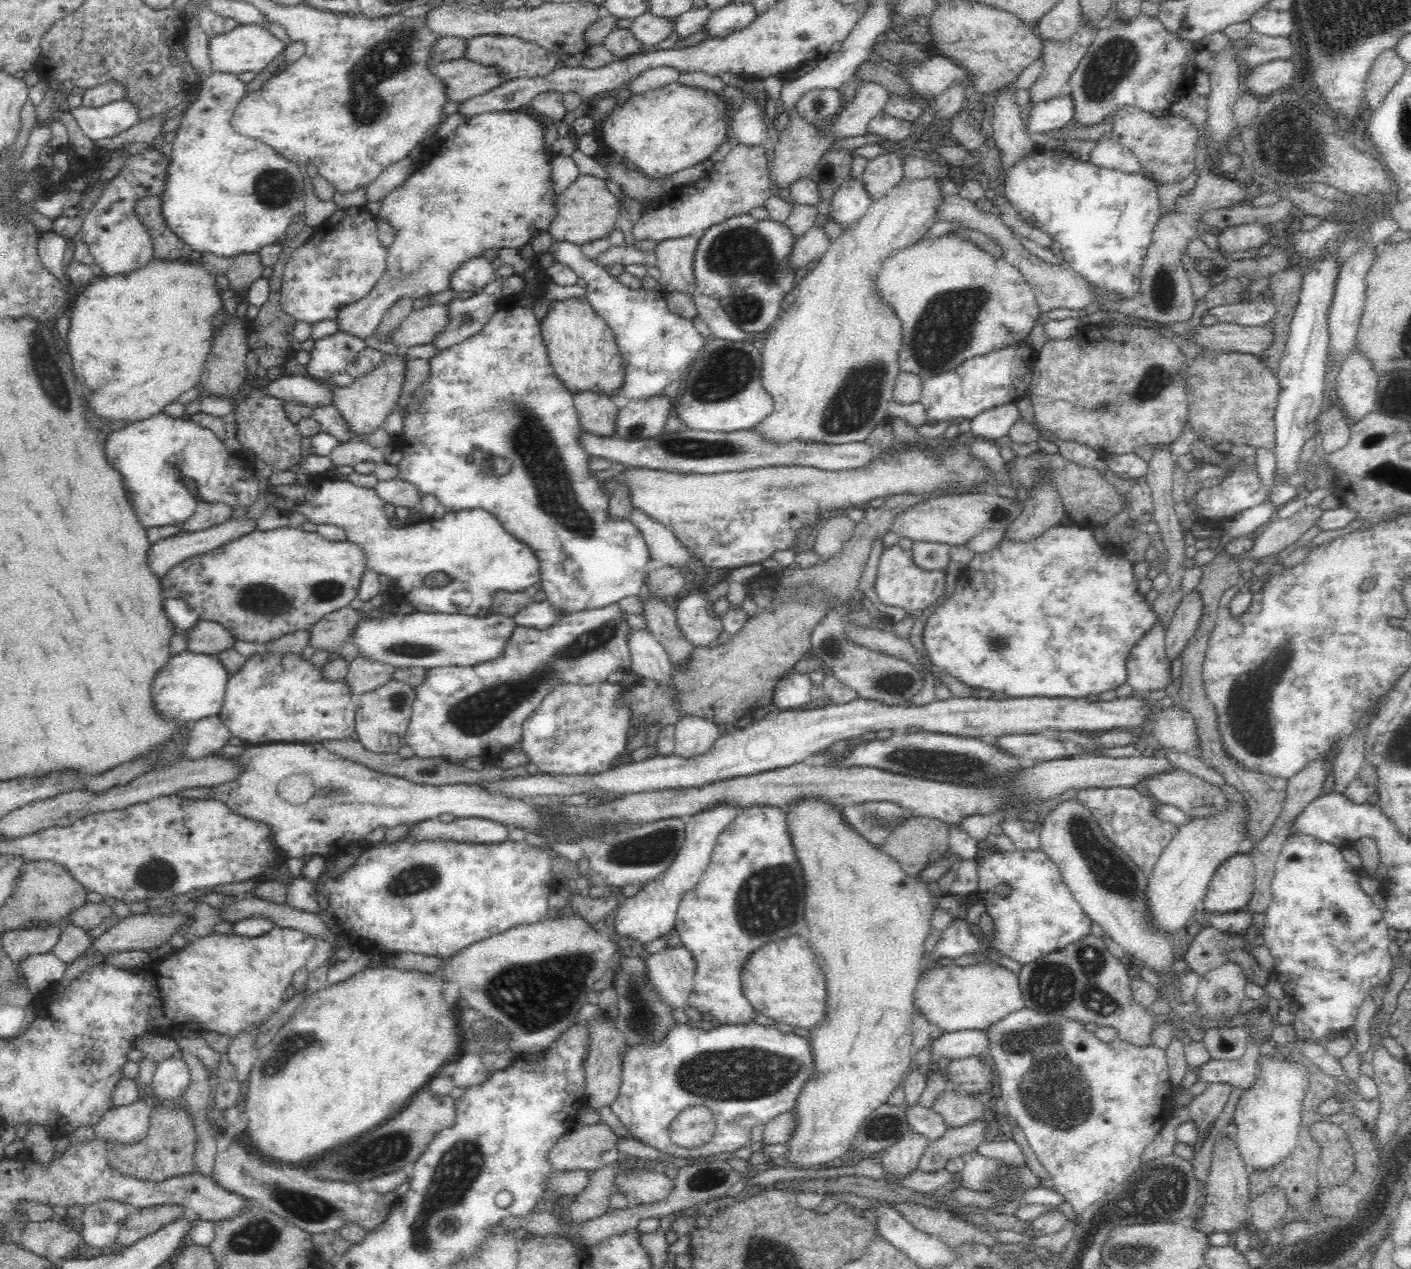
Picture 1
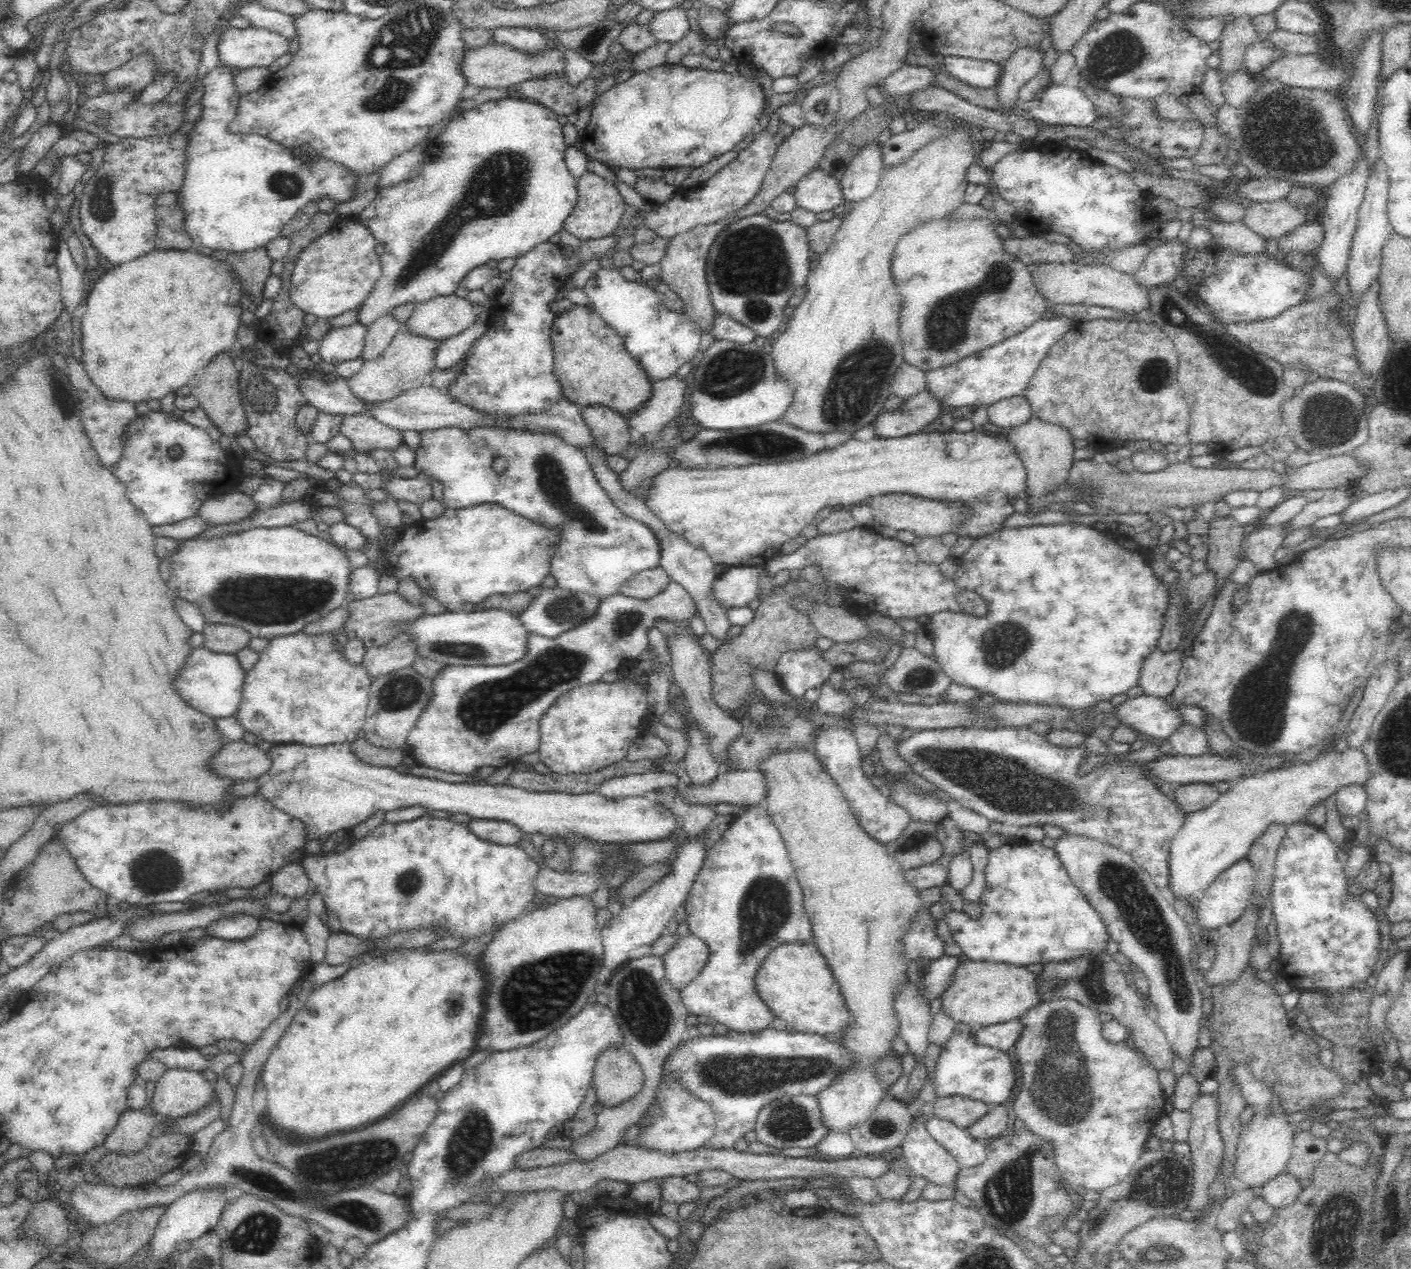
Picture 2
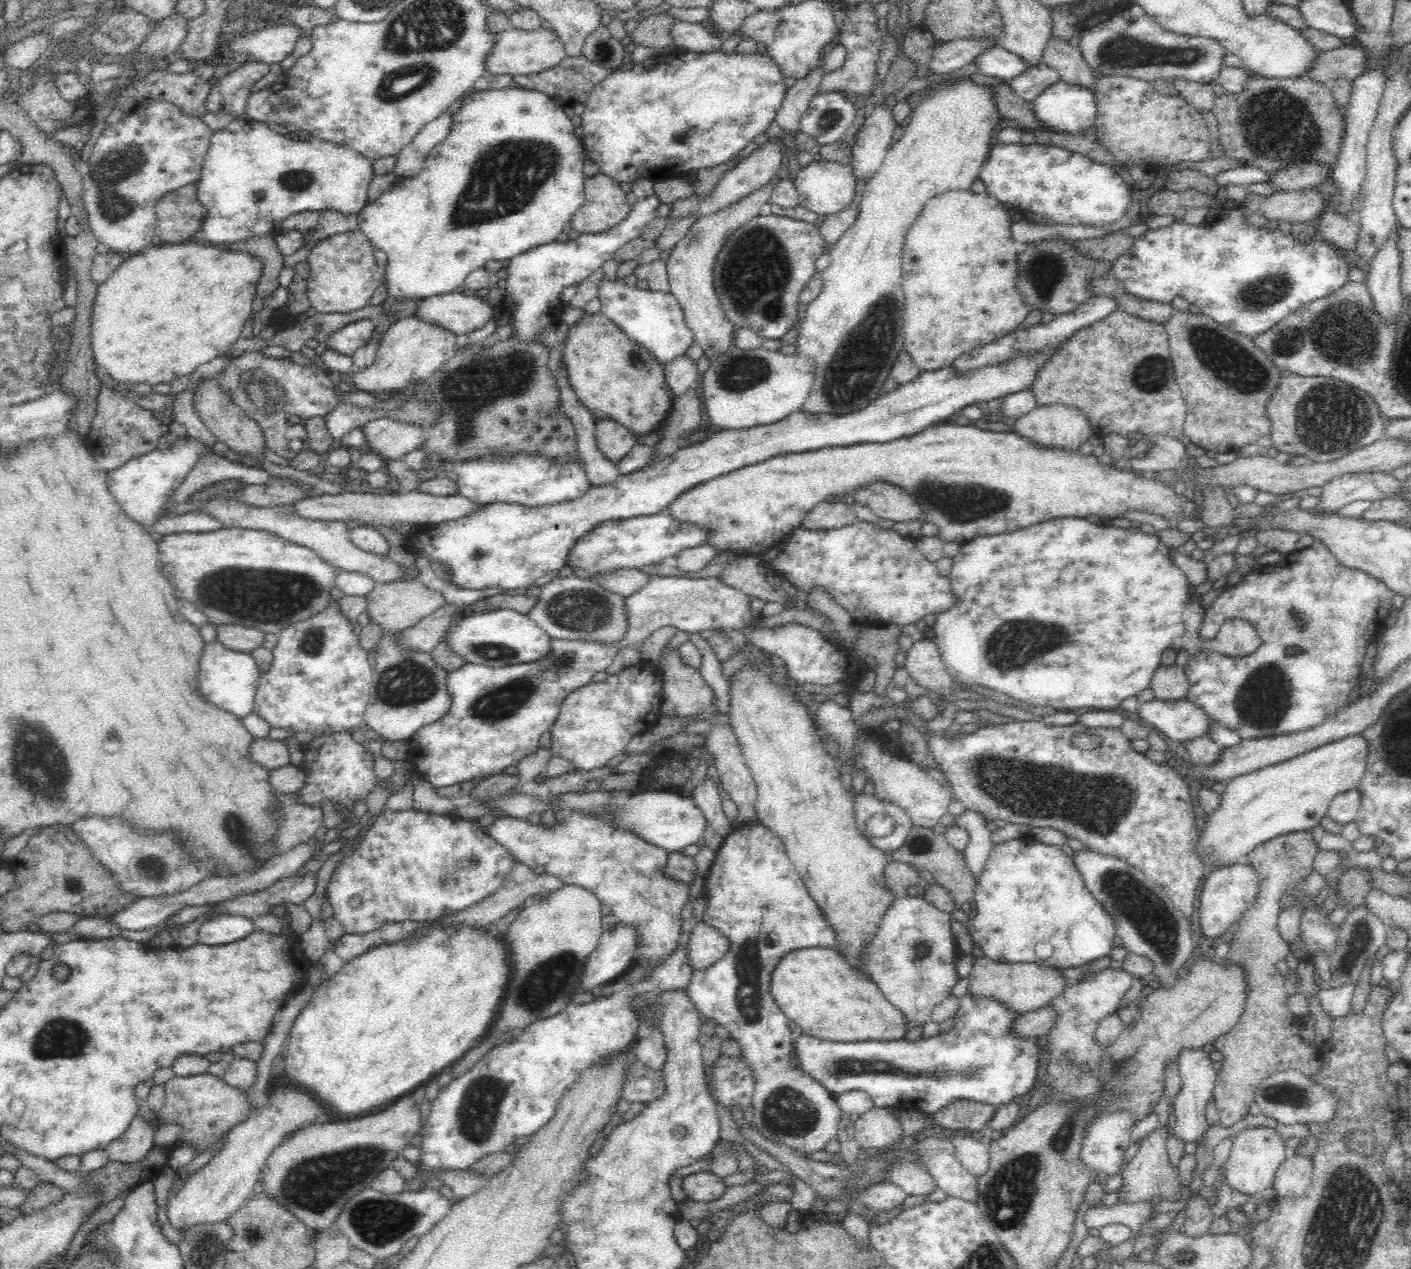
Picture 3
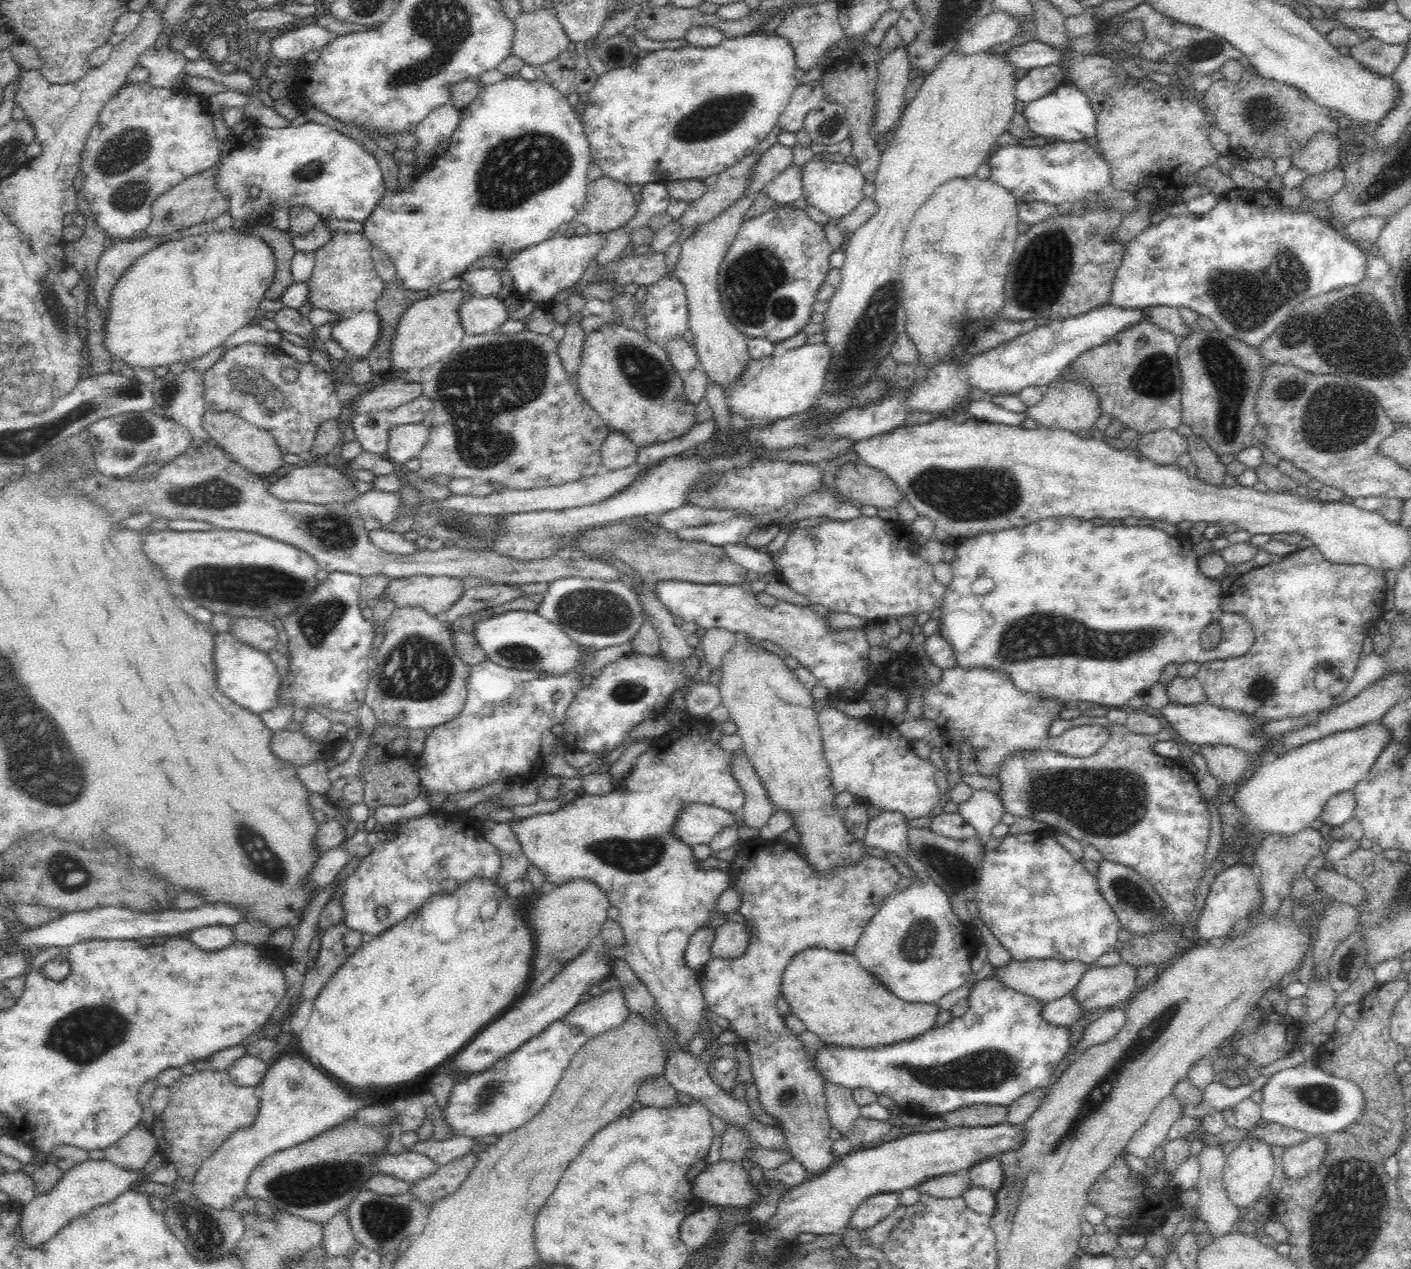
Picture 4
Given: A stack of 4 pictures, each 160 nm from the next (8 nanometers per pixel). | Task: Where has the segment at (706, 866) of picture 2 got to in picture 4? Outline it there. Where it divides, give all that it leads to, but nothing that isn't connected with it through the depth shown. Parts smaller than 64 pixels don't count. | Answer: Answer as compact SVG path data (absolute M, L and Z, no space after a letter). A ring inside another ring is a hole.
M760 837L752 838L750 840L741 841L740 849L735 857L735 859L730 863L731 869L731 888L734 889L742 899L742 904L737 908L738 911L733 918L739 919L740 922L745 926L745 931L749 934L749 941L744 954L732 959L712 959L706 967L699 973L699 983L702 989L703 997L705 998L705 1006L711 1010L711 1014L715 1016L722 1016L728 1019L729 1029L734 1030L739 1036L738 1042L742 1043L747 1049L750 1056L750 1066L752 1072L752 1080L754 1086L758 1090L757 1101L761 1105L762 1109L770 1116L773 1116L778 1120L777 1128L780 1129L787 1138L787 1143L789 1146L789 1151L794 1160L797 1160L806 1169L807 1178L816 1177L826 1169L829 1168L837 1160L837 1156L832 1152L831 1146L833 1141L830 1139L830 1129L833 1127L830 1117L828 1116L826 1109L826 1097L824 1097L824 1077L819 1074L817 1069L812 1067L806 1051L804 1051L804 1046L798 1035L793 1034L792 1031L786 1027L784 1023L784 1015L778 1011L778 1005L776 1005L776 998L781 992L781 982L782 976L784 975L785 969L788 964L792 961L792 958L796 956L797 952L809 949L828 949L831 951L836 951L839 953L854 954L855 946L862 934L863 930L866 928L870 918L876 914L886 901L888 896L895 893L896 886L898 885L898 880L900 880L900 874L898 874L897 869L889 862L888 859L882 858L868 858L867 860L861 861L860 863L855 863L854 865L849 865L846 867L839 867L838 869L833 869L828 873L816 873L814 869L806 863L806 860L801 858L796 847L789 845L786 842L780 842L779 840L763 840Z

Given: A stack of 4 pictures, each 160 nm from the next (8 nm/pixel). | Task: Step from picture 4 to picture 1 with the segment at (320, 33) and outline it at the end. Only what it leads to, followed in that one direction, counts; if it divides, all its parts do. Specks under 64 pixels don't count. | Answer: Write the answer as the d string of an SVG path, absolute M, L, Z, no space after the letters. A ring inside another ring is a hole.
M238 25L230 32L209 38L209 59L214 72L240 74L240 72L259 73L264 70L278 54L285 49L284 43L260 25Z

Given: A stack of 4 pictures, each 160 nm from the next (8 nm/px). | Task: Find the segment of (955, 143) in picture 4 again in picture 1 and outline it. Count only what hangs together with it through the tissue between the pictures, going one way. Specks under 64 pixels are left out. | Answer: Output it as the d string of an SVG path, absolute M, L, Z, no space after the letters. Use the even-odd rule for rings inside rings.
M903 177L884 198L872 200L866 214L856 222L850 224L846 230L828 247L828 250L817 261L817 266L803 277L803 281L797 284L799 295L790 307L779 313L775 329L763 340L762 352L762 383L766 393L770 394L774 402L774 412L766 416L765 420L753 426L750 430L761 432L765 439L775 442L788 442L790 440L809 440L810 442L825 442L826 444L842 444L847 442L860 442L870 436L883 421L887 420L888 404L893 401L895 381L901 374L898 364L898 354L902 348L901 322L896 313L879 296L875 288L875 280L878 271L882 268L886 258L894 256L894 253L902 248L912 246L918 242L923 234L936 222L937 206L944 197L938 193L936 177L923 179L909 179Z

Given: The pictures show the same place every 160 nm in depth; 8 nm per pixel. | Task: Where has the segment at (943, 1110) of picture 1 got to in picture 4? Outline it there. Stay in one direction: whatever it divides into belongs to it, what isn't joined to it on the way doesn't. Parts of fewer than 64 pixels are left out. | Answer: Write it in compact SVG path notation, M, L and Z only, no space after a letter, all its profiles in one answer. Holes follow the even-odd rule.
M974 1105L941 1114L939 1117L945 1122L945 1128L958 1126L994 1126L1004 1123L1008 1107L999 1105Z

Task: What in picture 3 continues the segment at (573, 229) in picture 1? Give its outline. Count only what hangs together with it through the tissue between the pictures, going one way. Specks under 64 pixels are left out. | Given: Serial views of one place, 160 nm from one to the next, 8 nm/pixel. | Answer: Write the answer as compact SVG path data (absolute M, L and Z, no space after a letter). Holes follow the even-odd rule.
M598 173L584 183L584 202L572 215L572 228L582 234L598 234L626 218L631 206L618 181Z

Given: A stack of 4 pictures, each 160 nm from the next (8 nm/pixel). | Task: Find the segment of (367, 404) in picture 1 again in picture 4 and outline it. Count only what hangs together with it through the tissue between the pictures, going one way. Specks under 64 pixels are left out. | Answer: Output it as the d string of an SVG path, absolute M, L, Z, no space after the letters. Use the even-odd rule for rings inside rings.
M461 288L454 291L439 291L434 296L420 298L410 304L401 314L392 339L390 362L393 370L415 373L432 364L441 362L460 346L465 336L459 317L459 306L472 295Z

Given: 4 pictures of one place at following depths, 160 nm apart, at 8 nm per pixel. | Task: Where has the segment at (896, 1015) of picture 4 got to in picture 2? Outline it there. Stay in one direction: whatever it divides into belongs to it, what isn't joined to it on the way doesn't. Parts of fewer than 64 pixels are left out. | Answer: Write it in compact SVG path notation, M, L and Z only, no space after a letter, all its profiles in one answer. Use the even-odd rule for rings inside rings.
M814 942L777 946L762 962L753 981L762 1002L776 1017L787 1022L791 1031L824 1036L842 1032L853 1023L840 987Z

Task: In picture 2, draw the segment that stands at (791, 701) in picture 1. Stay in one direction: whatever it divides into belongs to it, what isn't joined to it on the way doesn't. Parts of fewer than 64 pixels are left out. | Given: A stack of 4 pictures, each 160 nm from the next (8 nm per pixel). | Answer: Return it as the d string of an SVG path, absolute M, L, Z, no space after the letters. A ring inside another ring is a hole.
M792 648L779 656L775 666L775 675L784 690L792 698L803 700L809 688L820 688L835 667L823 659L821 651L810 648Z

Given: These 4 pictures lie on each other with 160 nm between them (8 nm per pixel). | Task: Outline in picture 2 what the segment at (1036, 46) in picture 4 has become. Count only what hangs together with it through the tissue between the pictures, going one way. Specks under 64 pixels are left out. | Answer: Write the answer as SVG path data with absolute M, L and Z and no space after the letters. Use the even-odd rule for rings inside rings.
M939 56L945 72L968 86L992 88L996 86L1003 66L991 60L976 60L961 56Z

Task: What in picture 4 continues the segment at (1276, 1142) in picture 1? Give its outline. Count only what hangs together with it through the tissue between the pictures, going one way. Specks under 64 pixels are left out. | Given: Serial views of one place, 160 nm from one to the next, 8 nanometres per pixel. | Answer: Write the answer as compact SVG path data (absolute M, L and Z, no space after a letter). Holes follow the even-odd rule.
M1243 1138L1234 1150L1226 1157L1223 1185L1230 1200L1241 1209L1250 1209L1260 1200L1259 1196L1272 1180L1274 1174L1274 1156L1270 1144L1262 1139Z

